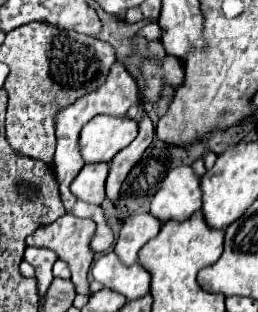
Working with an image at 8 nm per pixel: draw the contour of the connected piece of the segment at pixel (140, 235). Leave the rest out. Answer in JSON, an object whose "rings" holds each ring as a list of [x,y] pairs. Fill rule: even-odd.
{"rings":[[[134,214],[130,216],[120,230],[120,236],[116,240],[114,252],[120,256],[124,264],[134,264],[138,260],[138,250],[152,240],[162,228],[162,222],[154,218],[152,214]]]}

